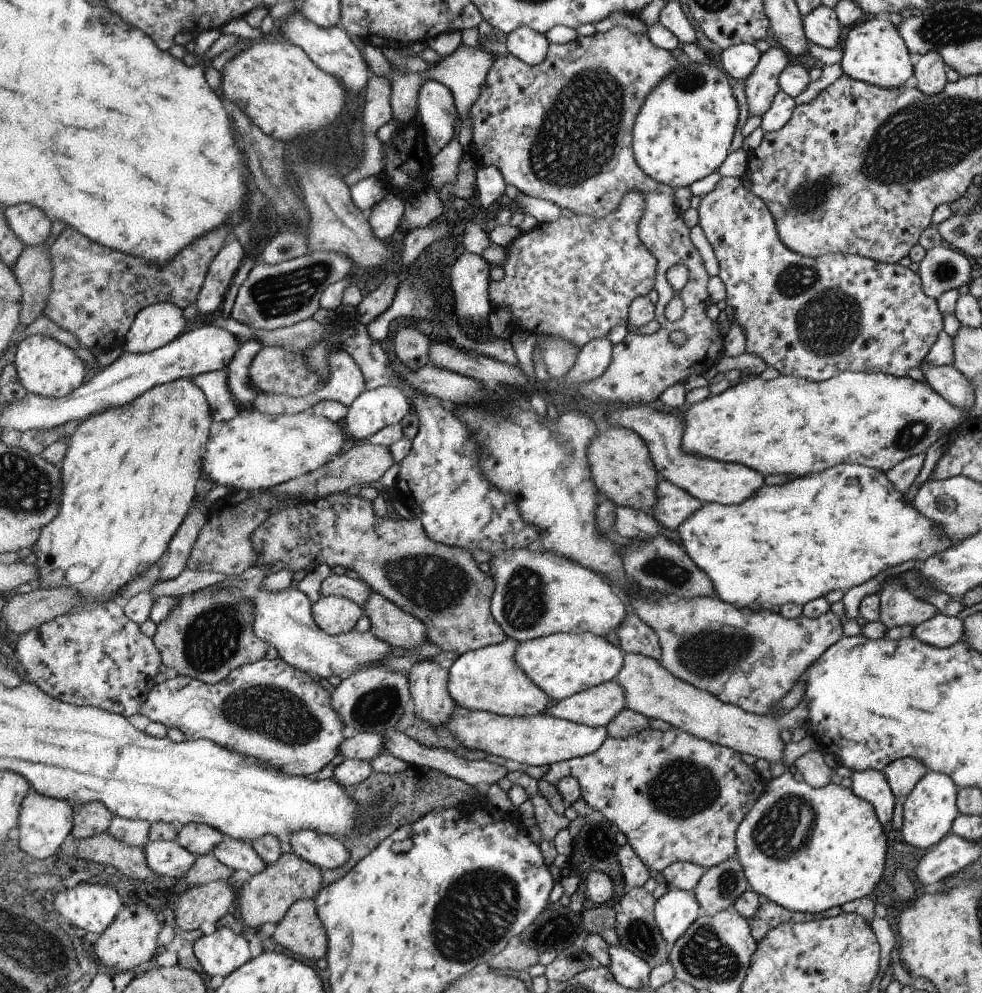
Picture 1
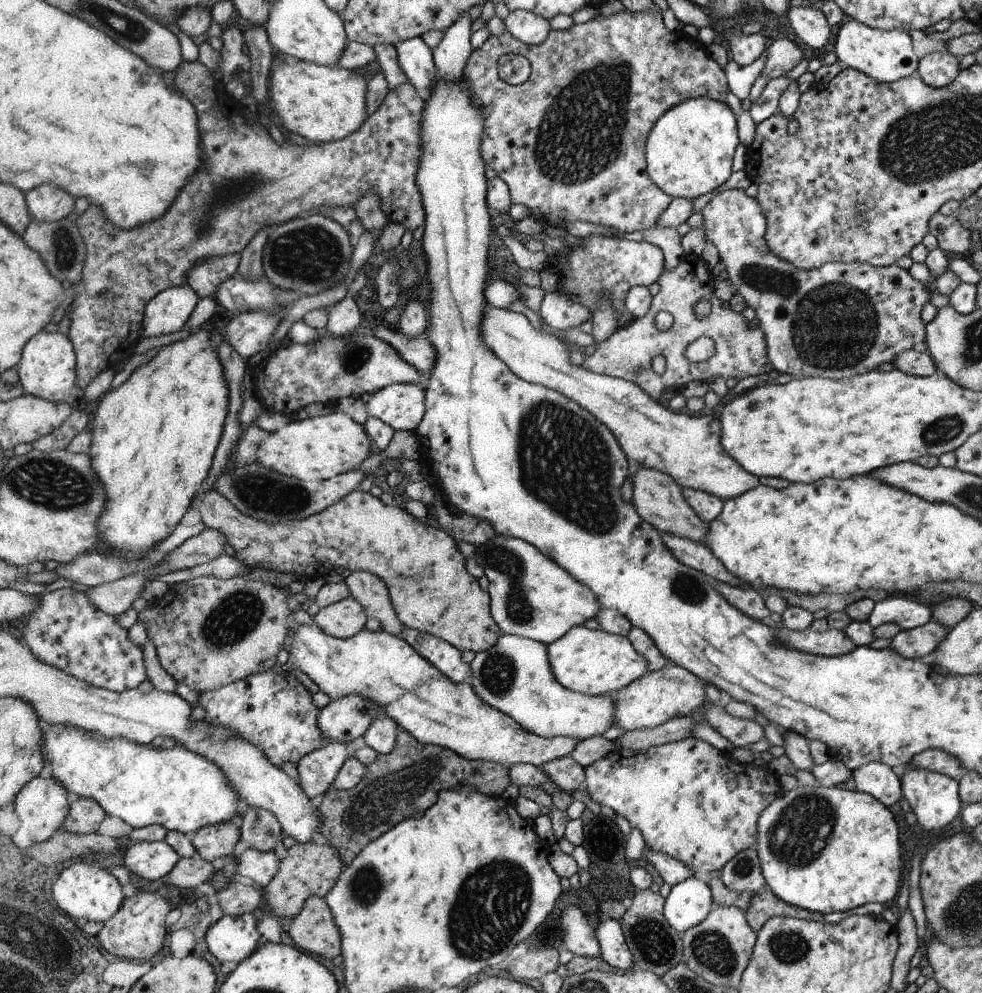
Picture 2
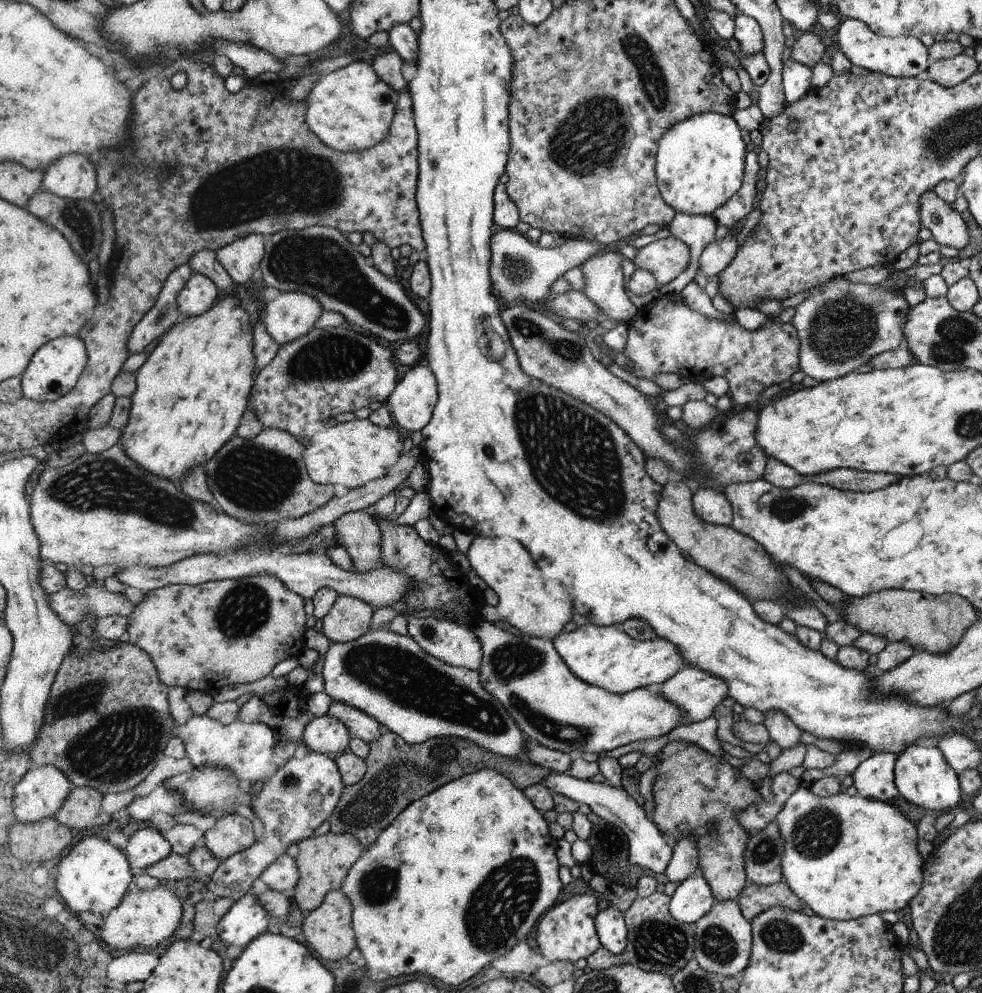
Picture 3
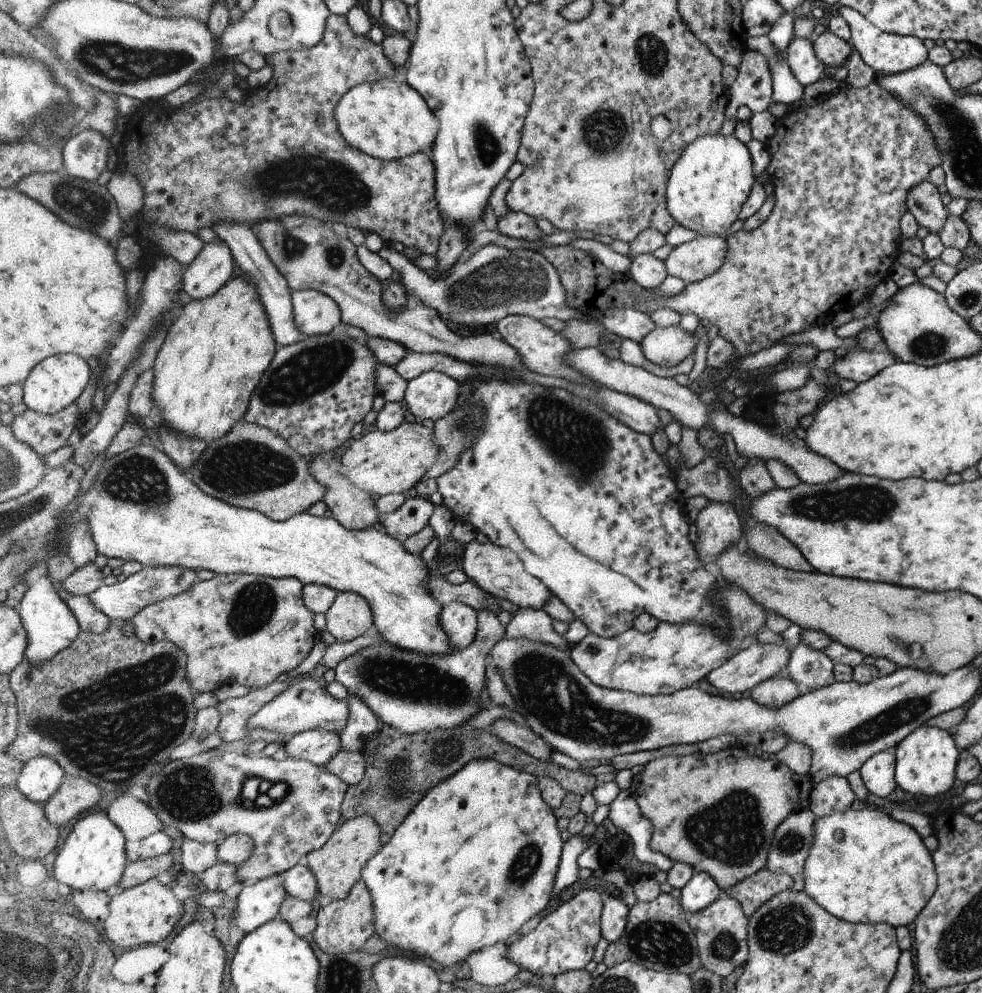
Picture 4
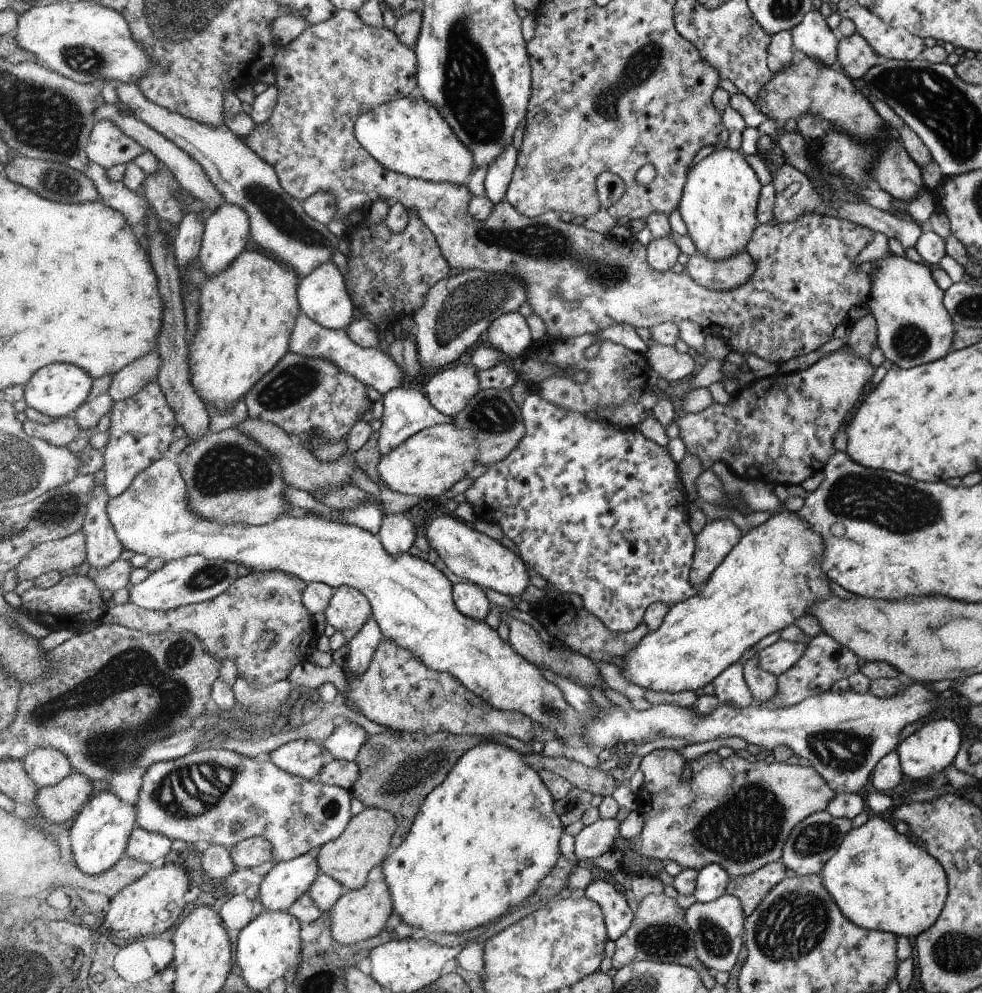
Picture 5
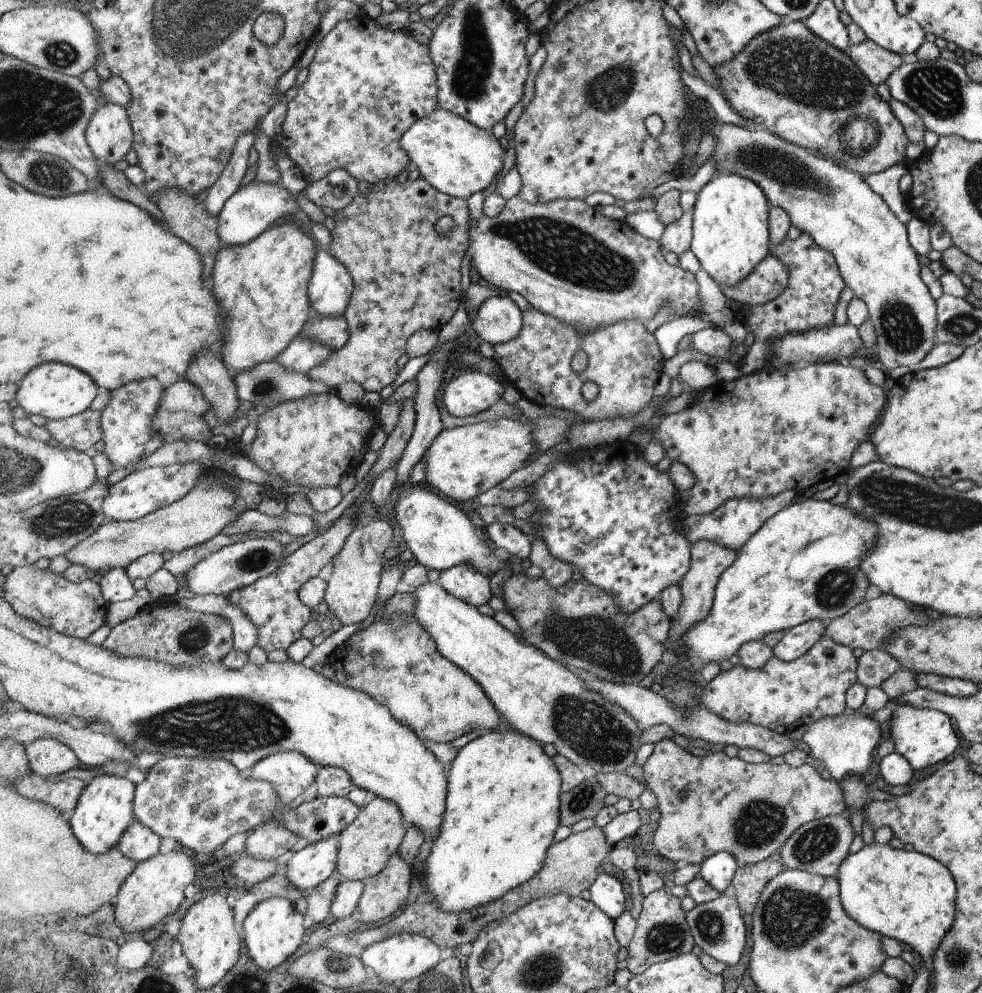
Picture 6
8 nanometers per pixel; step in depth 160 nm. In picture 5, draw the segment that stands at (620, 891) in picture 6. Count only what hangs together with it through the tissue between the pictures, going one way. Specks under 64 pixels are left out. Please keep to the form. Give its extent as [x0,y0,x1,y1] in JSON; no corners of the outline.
[584,880,633,940]

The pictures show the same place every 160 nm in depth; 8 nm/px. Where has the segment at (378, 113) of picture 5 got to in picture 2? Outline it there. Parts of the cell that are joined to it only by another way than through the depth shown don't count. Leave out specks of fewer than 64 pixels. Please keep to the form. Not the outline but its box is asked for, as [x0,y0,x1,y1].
[268,60,368,143]

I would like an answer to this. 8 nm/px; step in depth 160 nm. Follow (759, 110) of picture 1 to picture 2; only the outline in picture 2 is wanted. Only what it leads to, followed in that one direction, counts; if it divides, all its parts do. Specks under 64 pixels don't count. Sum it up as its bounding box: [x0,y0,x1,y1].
[760,37,804,81]

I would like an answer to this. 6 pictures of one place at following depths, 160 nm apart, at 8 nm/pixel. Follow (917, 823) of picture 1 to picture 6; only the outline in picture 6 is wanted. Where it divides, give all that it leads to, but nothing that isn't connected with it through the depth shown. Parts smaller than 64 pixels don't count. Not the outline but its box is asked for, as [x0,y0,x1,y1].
[890,703,958,770]

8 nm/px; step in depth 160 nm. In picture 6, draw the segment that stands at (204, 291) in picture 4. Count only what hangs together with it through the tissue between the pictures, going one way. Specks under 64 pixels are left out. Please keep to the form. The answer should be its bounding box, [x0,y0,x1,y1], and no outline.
[219,181,328,246]

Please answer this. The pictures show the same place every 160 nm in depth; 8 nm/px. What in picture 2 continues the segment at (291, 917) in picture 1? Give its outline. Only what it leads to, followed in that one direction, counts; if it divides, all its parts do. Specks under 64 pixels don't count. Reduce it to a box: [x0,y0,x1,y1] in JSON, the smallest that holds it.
[288,896,343,960]

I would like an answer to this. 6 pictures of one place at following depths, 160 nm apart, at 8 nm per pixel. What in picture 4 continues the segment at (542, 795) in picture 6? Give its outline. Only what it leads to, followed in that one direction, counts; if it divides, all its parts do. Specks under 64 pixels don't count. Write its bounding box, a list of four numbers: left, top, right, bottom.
[361,759,562,966]

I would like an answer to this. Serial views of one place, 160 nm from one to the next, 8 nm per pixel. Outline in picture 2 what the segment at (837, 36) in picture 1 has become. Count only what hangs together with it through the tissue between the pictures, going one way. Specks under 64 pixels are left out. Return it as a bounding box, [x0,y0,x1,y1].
[786,3,835,50]

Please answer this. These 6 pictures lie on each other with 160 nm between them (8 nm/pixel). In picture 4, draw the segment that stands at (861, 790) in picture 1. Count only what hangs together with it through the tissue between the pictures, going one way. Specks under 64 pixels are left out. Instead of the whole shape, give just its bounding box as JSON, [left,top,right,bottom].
[860,750,896,798]

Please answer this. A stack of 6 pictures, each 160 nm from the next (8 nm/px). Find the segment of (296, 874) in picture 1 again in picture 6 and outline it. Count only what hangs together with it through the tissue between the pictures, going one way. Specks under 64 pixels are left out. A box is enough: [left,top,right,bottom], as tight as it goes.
[336,797,406,881]

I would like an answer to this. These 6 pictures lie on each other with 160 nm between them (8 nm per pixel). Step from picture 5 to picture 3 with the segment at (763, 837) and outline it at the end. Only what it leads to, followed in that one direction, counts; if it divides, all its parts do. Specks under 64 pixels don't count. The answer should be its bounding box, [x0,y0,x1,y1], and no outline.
[651,739,765,902]

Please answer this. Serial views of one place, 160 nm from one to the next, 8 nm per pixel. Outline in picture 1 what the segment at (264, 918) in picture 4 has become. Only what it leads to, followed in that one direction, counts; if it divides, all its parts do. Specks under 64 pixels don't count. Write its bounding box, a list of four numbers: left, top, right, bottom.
[194,924,252,977]

